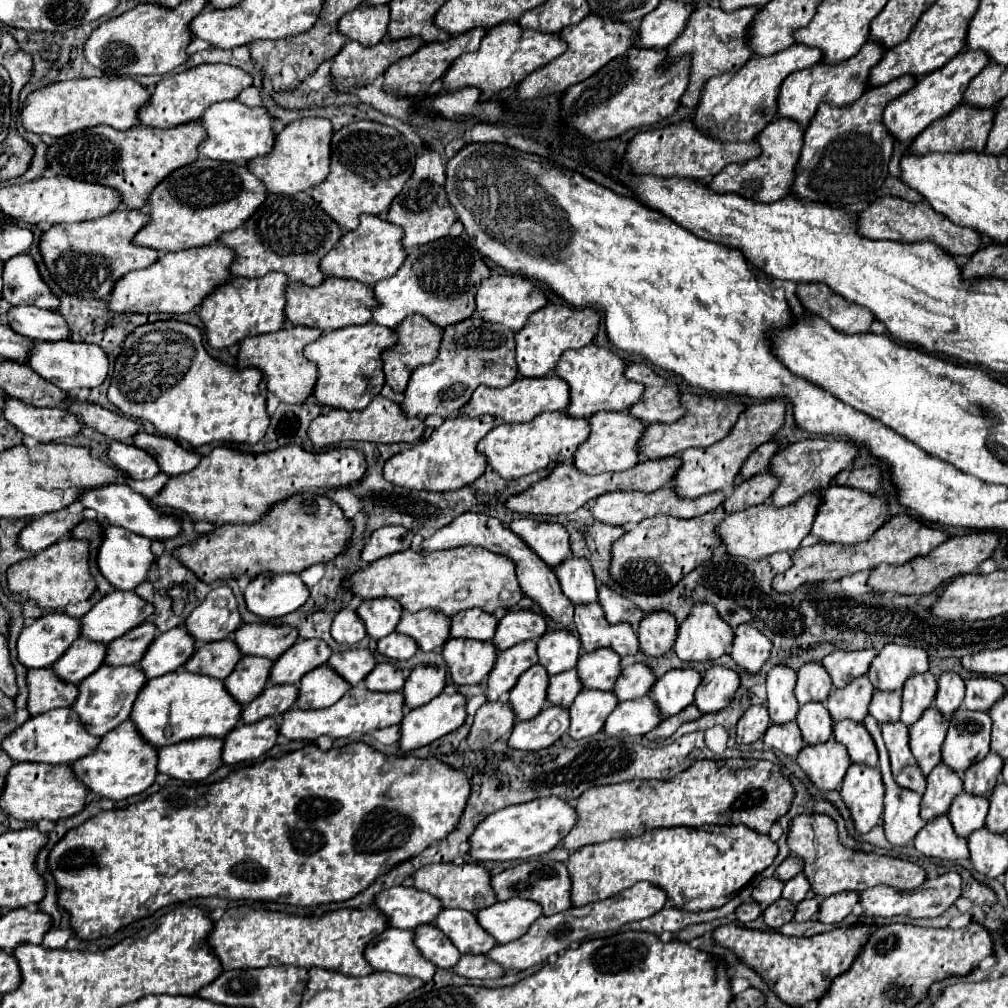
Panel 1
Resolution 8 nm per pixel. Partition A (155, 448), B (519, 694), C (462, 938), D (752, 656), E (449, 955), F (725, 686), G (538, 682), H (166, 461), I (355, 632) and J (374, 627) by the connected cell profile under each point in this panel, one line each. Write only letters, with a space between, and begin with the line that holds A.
A H
B G
C
D
E
F
I
J

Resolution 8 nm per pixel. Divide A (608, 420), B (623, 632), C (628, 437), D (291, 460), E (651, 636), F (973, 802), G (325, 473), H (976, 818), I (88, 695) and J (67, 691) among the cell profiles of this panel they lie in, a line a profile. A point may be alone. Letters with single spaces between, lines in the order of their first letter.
A C
B
D G
E
F H
I
J

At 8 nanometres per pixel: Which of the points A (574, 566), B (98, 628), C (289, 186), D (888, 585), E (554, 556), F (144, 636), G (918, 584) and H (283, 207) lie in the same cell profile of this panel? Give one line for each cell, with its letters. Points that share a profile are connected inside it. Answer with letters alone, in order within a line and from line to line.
A
B
C
D G
E
F
H

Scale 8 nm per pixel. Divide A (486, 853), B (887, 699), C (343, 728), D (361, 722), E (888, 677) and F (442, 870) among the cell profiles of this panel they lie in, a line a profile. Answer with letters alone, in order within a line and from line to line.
A
B
C D
E
F

